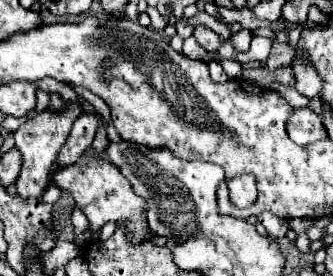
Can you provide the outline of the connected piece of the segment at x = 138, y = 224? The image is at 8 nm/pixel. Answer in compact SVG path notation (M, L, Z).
M80 157L80 161L72 167L60 169L54 173L52 183L64 191L70 191L76 205L86 213L92 231L86 231L78 237L74 237L74 243L82 243L82 241L90 241L90 235L94 235L96 229L100 229L104 223L112 221L116 225L124 227L126 239L130 243L146 243L154 237L154 231L150 229L148 221L146 221L146 201L142 197L138 197L132 191L130 181L120 173L120 169L104 159L94 159L94 157Z

